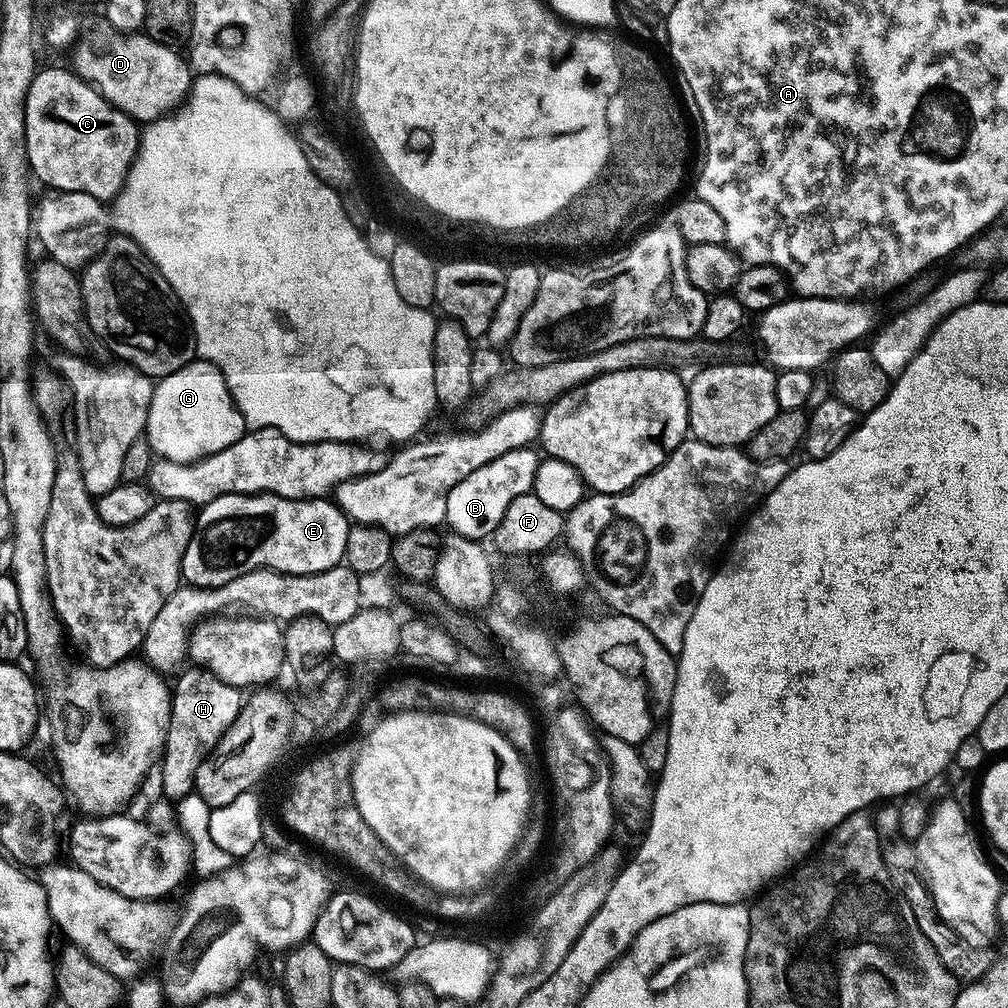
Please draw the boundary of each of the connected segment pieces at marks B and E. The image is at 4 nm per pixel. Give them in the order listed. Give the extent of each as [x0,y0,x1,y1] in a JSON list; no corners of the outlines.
[[444,446,541,541],[181,496,350,588]]

